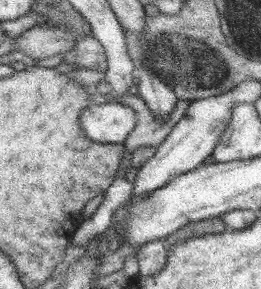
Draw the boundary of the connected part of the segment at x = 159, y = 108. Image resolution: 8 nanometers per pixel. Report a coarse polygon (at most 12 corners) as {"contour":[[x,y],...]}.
{"contour":[[145,68],[136,75],[138,97],[166,121],[175,93]]}

